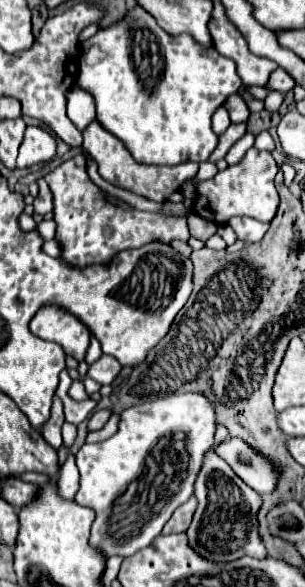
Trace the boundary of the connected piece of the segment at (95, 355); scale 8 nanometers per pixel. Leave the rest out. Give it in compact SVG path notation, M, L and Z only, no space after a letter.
M92 333L90 341L91 343L89 349L87 349L87 355L85 355L85 363L89 363L89 365L91 365L93 361L97 361L97 359L101 357L101 353L103 353L103 351L101 351L101 345L97 343L97 339L95 339L95 335Z

